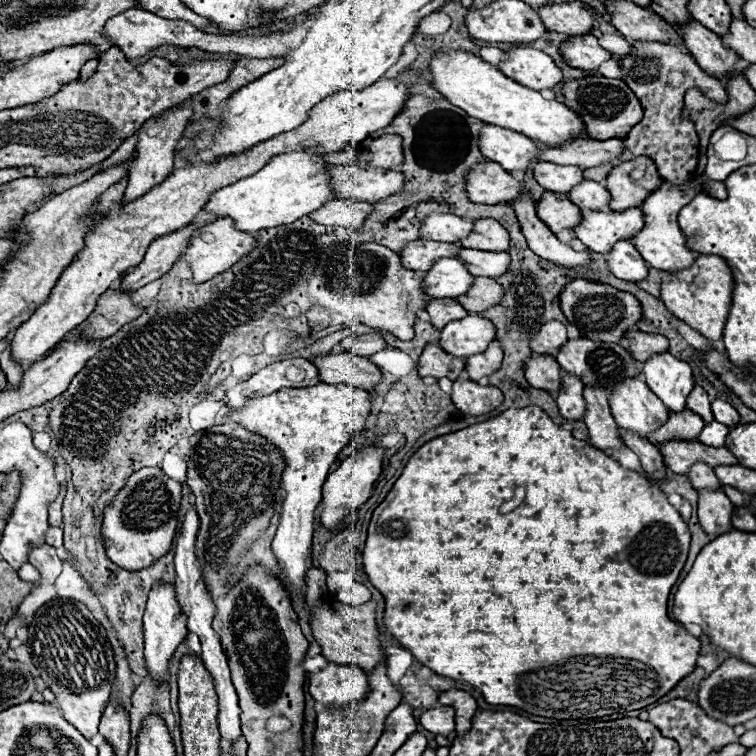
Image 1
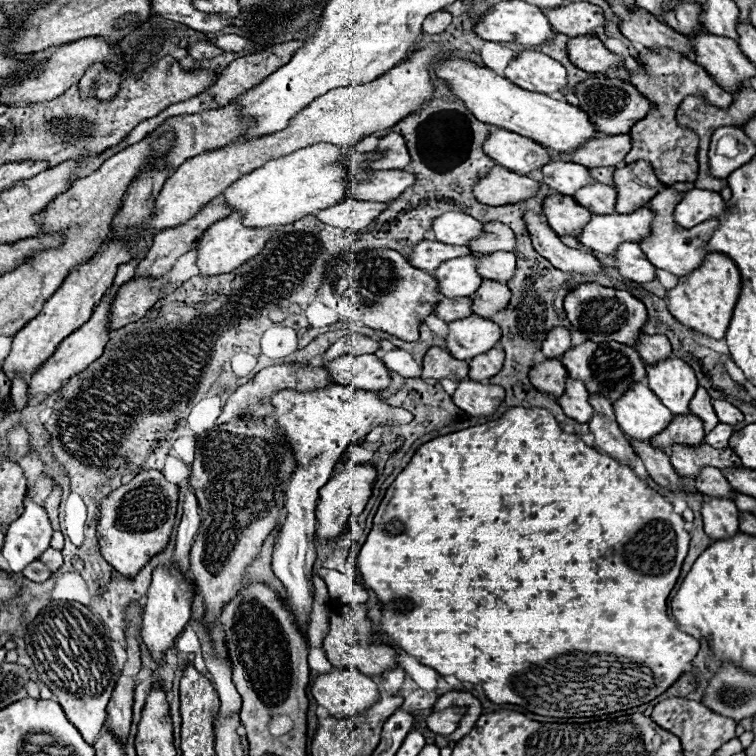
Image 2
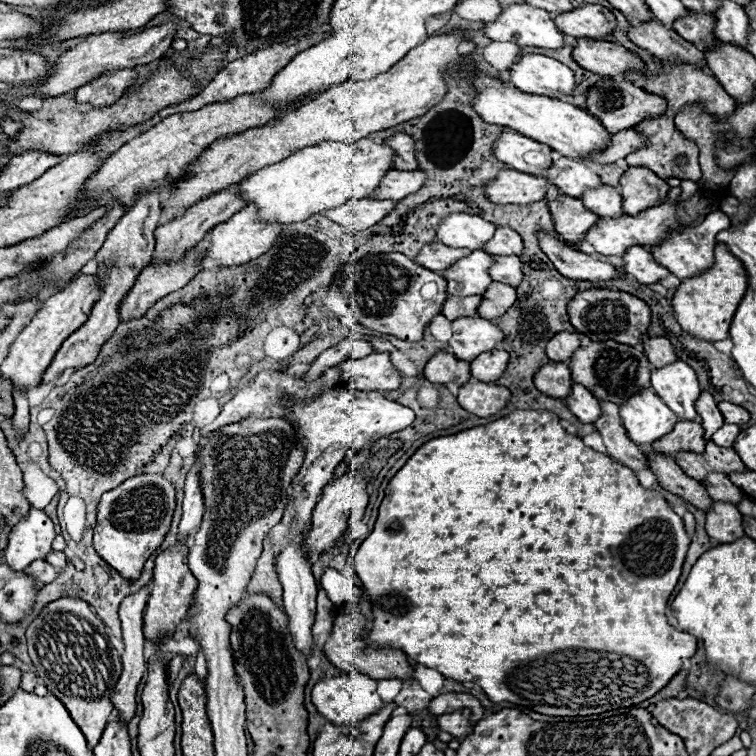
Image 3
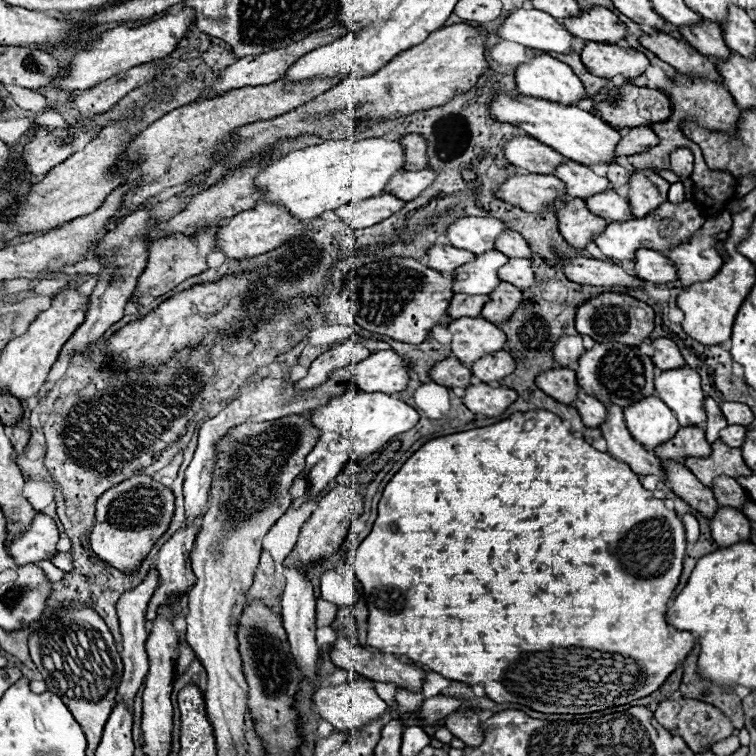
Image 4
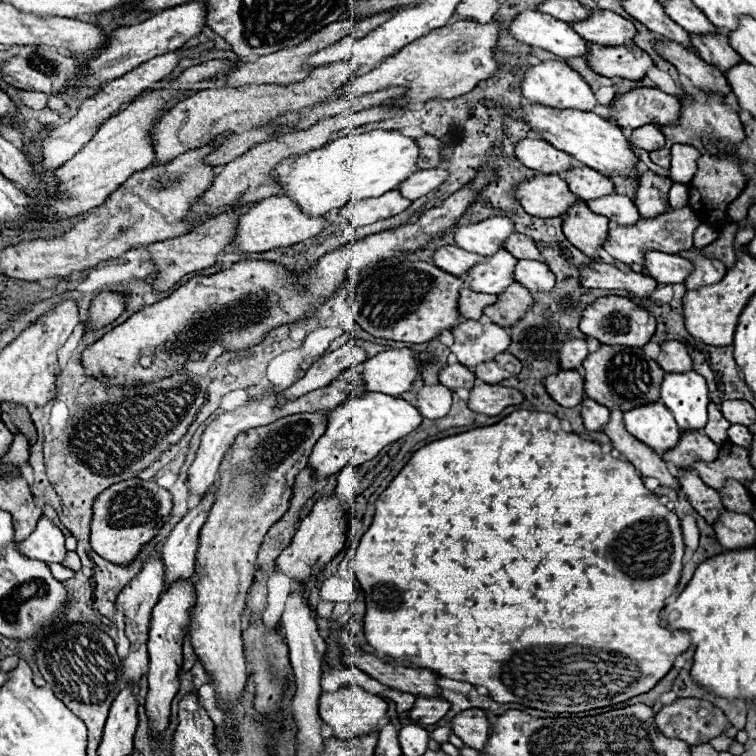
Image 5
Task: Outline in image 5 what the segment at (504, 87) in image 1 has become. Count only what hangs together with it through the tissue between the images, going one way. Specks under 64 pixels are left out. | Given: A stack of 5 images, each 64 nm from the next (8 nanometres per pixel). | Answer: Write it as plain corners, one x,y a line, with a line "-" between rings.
530,106
530,108
522,108
522,110
516,110
516,112
510,112
514,114
514,118
522,118
530,124
530,128
534,132
540,132
544,136
546,142
550,142
554,148
570,154
572,158
580,160
582,164
598,170
598,172
606,172
608,176
610,174
618,174
618,176
630,176
630,174
638,174
638,156
632,152
632,144
626,140
626,136
622,134
622,128
594,112
580,112
580,110
556,110
556,108
546,108
546,106

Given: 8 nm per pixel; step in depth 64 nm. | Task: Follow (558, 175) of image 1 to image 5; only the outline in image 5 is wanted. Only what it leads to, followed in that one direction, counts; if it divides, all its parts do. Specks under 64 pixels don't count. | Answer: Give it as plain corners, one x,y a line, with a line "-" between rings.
576,164
572,170
564,174
564,180
568,182
570,190
580,196
584,202
614,194
614,184
608,176
602,176
596,170
590,170
584,164

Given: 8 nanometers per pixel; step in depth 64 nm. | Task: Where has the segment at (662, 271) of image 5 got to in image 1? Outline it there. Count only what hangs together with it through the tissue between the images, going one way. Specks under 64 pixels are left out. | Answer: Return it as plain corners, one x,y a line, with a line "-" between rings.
616,242
614,248
606,254
610,272
628,282
638,282
648,276
648,264
638,254
638,250
630,242

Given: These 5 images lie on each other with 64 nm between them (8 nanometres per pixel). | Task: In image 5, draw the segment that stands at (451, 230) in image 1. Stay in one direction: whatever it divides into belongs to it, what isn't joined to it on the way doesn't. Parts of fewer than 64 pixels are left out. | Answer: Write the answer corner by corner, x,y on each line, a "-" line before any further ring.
492,216
476,224
458,226
454,236
456,236
456,246
468,252
490,256
502,250
504,248
502,242
506,242
506,238
510,238
510,234
514,232
516,232
514,222
510,218

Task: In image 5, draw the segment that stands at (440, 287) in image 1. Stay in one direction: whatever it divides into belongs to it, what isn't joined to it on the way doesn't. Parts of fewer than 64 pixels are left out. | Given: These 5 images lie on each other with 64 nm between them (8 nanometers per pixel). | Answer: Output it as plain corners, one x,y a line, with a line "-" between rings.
500,250
486,262
474,266
474,270
464,276
464,286
484,294
502,294
506,286
516,282
516,278
512,278
516,264
518,260
510,252

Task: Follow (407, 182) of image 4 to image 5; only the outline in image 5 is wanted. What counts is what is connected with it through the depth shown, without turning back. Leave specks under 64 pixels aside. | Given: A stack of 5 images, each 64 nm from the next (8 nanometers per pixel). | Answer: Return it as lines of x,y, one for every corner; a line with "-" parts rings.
428,168
428,170
418,170
414,172
406,182
402,182
398,186
398,190
402,192
404,198
408,200
416,200
426,196
428,192
432,192
434,188
438,188
442,182
446,182
448,178
448,170
442,168

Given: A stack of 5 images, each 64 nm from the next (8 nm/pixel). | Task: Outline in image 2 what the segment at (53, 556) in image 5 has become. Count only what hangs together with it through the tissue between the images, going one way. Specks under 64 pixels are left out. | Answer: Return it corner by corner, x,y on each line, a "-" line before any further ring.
30,496
24,498
24,512
8,526
2,556
8,560
12,572
22,572
46,548
50,548
52,526
42,506
34,504

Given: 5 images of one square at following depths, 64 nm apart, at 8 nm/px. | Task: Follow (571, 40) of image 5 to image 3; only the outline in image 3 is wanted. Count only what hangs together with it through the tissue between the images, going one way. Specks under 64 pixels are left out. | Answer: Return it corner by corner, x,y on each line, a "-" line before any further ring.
514,4
510,8
504,8
494,22
486,24
486,36
498,42
514,42
520,46
536,46
536,48
550,48
550,50
558,50
564,46
564,34
554,26
550,14
530,4

